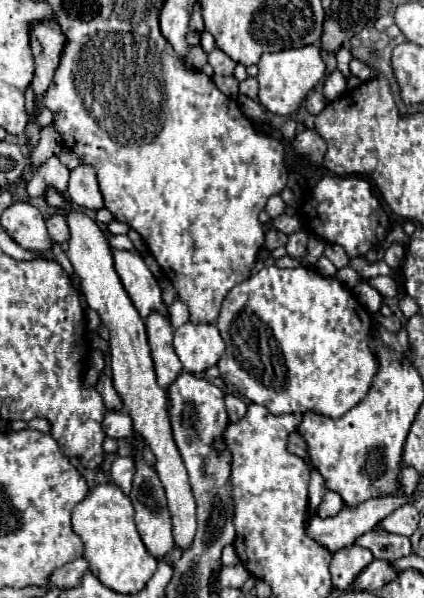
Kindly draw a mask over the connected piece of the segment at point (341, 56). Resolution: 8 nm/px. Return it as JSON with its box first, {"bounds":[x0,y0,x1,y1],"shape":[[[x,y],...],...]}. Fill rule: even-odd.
{"bounds":[336,45,352,79],"shape":[[[342,45],[342,49],[336,53],[336,61],[338,61],[338,71],[340,71],[340,73],[342,73],[346,79],[350,79],[350,77],[352,77],[350,67],[348,67],[350,59],[352,59],[352,55],[350,55],[348,47],[346,47],[346,45]]]}

